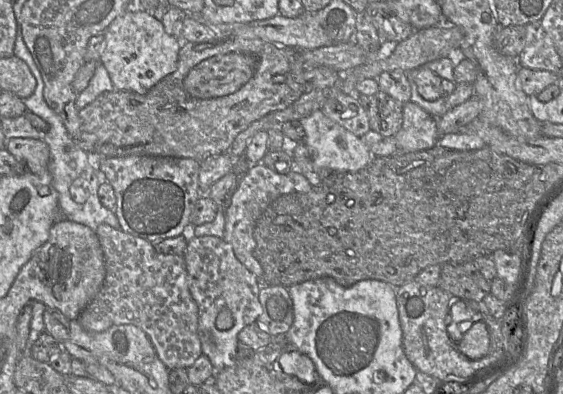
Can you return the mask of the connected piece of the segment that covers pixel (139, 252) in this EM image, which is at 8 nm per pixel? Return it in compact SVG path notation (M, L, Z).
M100 224L95 231L101 245L105 263L105 279L95 298L82 311L77 321L86 332L100 333L117 325L134 325L151 341L158 358L167 369L188 369L202 355L198 336L198 306L189 291L183 256L157 253L153 244L134 237L107 224Z

